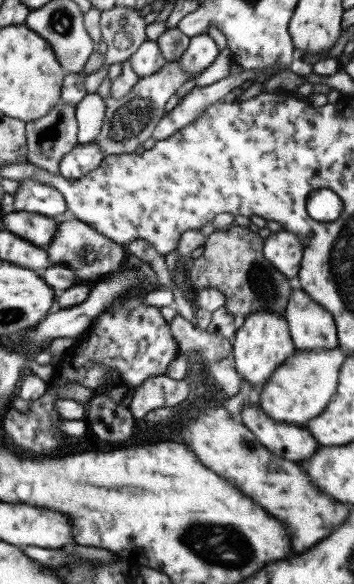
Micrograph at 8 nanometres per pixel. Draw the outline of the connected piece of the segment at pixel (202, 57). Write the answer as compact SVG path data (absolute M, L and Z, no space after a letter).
M207 33L200 34L192 37L188 50L178 61L184 70L194 74L191 78L195 79L208 66L212 66L212 62L218 58L218 54L220 54L220 48L214 42L214 38L210 38Z

